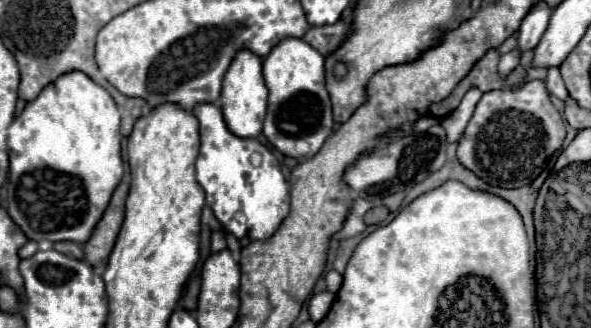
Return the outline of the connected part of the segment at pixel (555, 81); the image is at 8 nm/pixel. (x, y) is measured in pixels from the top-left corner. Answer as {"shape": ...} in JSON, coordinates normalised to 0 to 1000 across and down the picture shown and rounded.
{"shape":[[[931,204],[931,210],[927,210],[924,271],[927,271],[927,284],[934,284],[934,290],[944,290],[944,284],[948,284],[948,296],[951,296],[951,302],[958,302],[958,296],[961,296],[961,277],[958,277],[954,247],[951,247],[951,235],[948,235],[948,216],[944,216],[941,204]]]}

